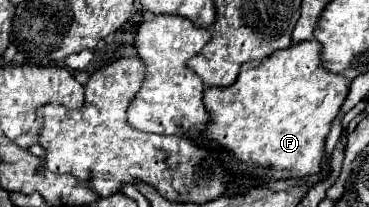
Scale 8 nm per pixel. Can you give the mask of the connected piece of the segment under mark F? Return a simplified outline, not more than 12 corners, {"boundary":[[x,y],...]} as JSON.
{"boundary":[[315,39],[205,89],[236,176],[321,171],[349,93]]}

